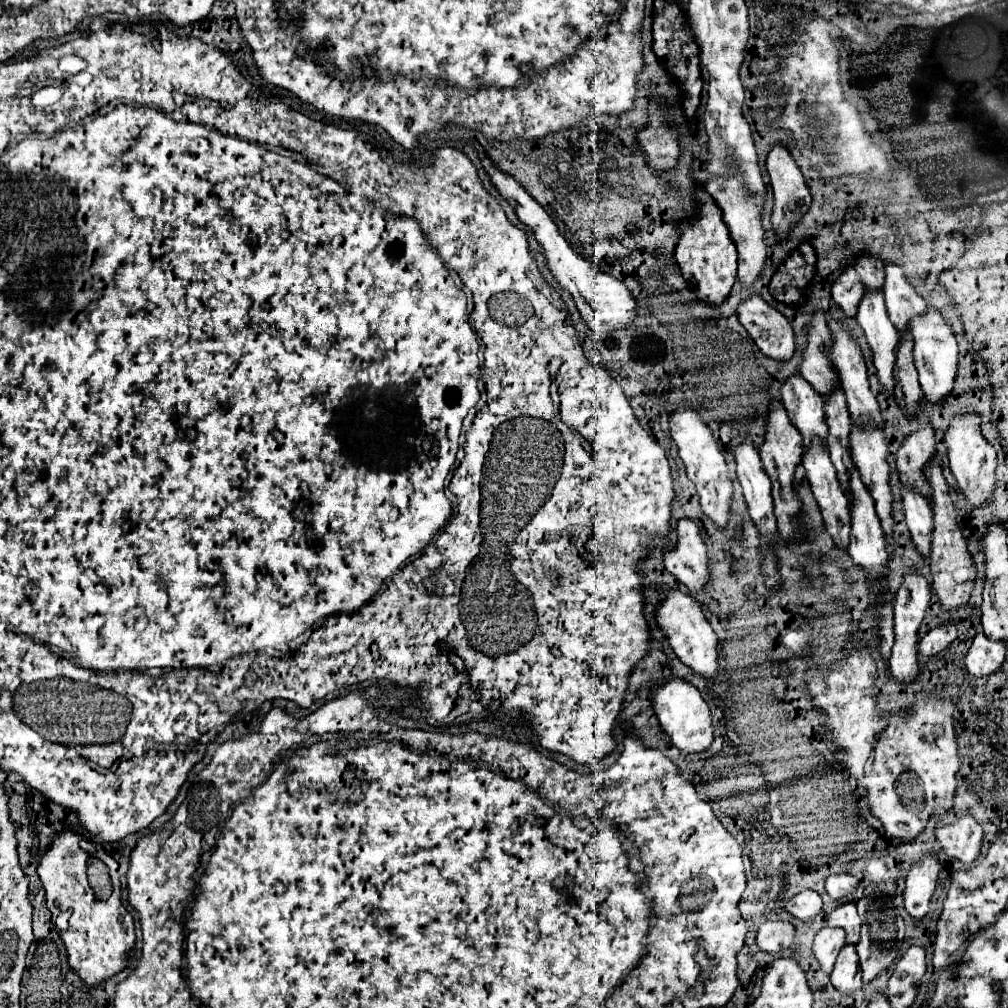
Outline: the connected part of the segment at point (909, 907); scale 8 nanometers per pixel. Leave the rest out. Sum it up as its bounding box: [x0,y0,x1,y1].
[902,856,940,920]

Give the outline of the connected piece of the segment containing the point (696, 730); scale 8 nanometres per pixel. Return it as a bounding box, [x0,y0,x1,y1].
[650,678,714,754]

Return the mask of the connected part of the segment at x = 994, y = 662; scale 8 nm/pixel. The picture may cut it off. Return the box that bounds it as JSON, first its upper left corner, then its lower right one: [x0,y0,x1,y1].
[966,632,1006,678]

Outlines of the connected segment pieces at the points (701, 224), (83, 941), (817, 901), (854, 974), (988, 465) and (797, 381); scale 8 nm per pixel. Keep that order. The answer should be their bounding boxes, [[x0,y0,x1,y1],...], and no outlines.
[[674,188,736,306],[38,830,136,988],[786,890,822,920],[830,944,862,994],[944,414,996,508],[782,376,828,448]]

